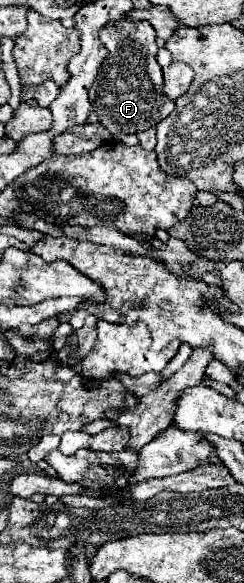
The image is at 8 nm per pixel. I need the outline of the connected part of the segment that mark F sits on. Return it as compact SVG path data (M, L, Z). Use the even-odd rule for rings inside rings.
M117 20L109 30L101 30L101 42L109 50L109 58L89 88L89 102L99 116L99 124L113 134L137 134L155 128L175 108L173 100L163 94L163 72L155 60L155 38L149 22Z

